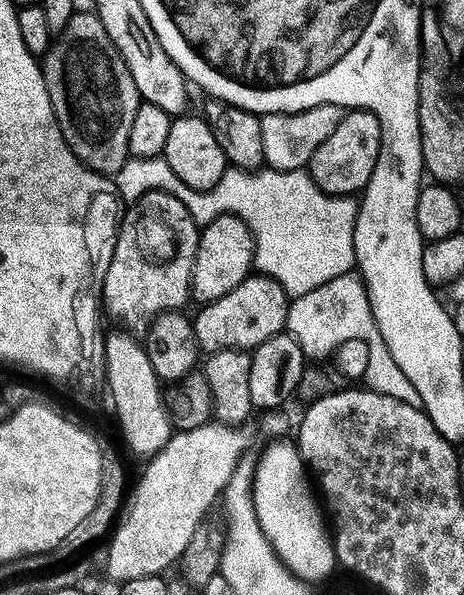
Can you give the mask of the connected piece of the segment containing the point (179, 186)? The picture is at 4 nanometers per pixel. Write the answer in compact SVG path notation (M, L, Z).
M131 157L123 164L121 171L114 174L113 185L117 190L118 196L124 202L134 203L142 193L148 193L154 189L160 189L162 193L173 195L177 199L181 199L181 203L185 203L185 207L189 207L189 215L193 215L193 219L201 227L208 225L213 219L217 219L220 213L232 213L233 216L239 217L249 227L251 237L255 241L255 263L254 268L258 270L262 276L273 277L277 283L281 283L281 287L292 298L305 295L306 292L313 291L314 288L321 287L322 284L329 283L331 279L337 279L338 276L343 276L346 273L352 272L356 268L355 263L355 248L351 242L351 233L355 229L355 214L357 212L357 201L354 196L350 197L332 197L330 195L317 195L317 190L310 172L303 169L294 169L293 171L281 171L270 167L260 167L254 171L245 169L237 169L229 167L221 175L221 179L215 184L212 189L191 189L185 183L181 183L181 179L177 179L177 175L173 175L173 167L169 167L169 163L161 157Z

